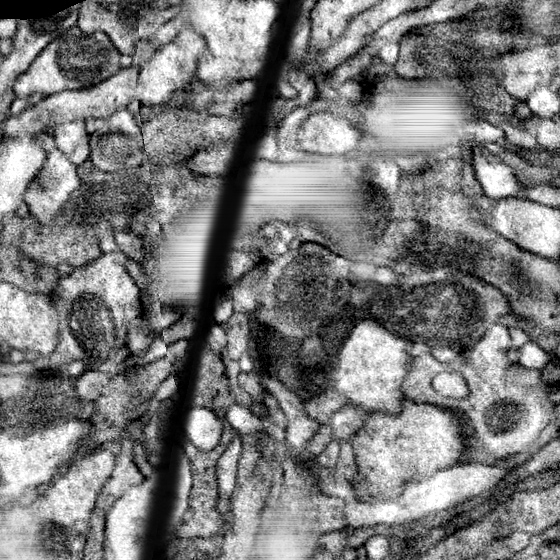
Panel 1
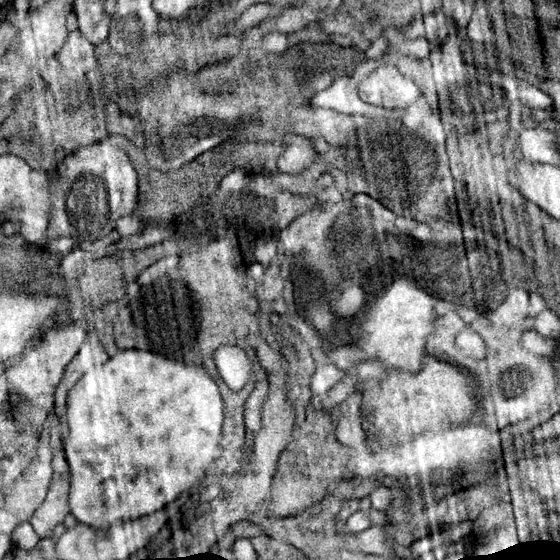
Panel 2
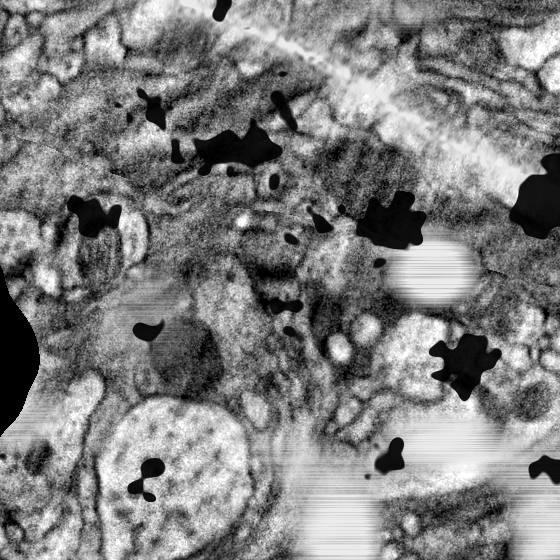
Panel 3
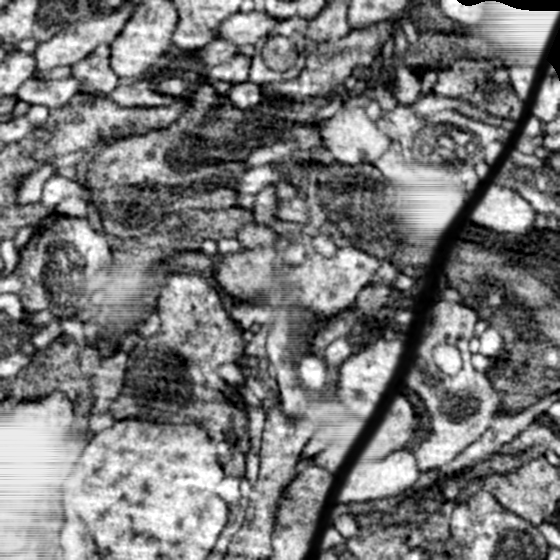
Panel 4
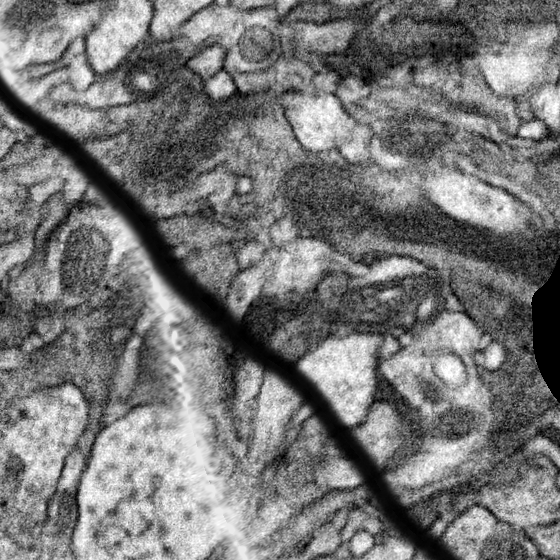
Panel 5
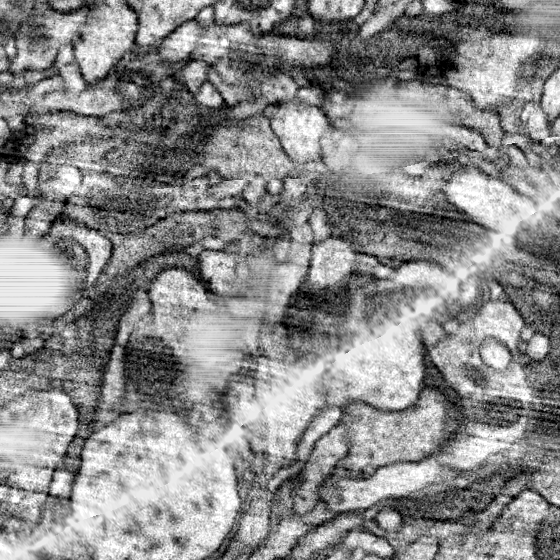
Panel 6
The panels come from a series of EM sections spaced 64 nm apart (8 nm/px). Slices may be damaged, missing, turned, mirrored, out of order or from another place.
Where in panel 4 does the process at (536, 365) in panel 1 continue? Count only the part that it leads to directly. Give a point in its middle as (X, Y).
(491, 342)

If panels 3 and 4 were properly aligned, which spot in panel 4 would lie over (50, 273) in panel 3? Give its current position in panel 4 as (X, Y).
(13, 297)

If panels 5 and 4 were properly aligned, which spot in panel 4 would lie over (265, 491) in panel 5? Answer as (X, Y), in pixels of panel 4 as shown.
(271, 525)

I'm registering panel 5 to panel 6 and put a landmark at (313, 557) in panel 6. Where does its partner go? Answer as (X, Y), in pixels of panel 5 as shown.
(296, 540)

